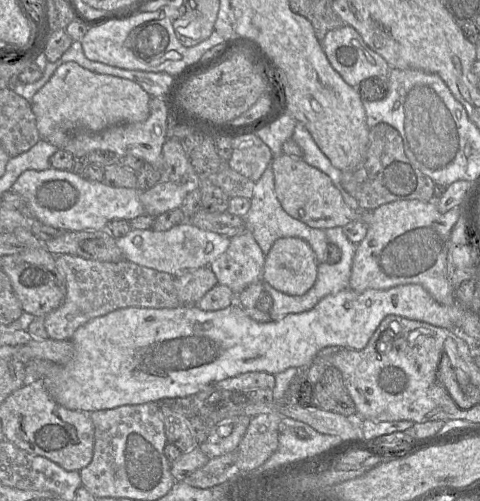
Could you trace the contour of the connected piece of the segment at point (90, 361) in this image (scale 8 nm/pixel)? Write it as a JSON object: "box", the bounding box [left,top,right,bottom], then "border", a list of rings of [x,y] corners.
{"box":[38,284,462,413],"border":[[[404,284],[387,290],[368,289],[361,293],[346,288],[324,297],[311,310],[288,314],[282,320],[266,323],[251,319],[237,303],[215,311],[204,311],[197,305],[160,309],[126,307],[80,326],[71,338],[75,348],[73,358],[59,367],[57,375],[38,378],[57,404],[70,410],[91,413],[124,405],[157,402],[164,398],[190,396],[214,387],[221,380],[246,372],[275,375],[291,367],[305,370],[325,347],[364,349],[388,315],[453,329],[461,314],[462,307],[457,301],[456,306],[439,304],[420,284]]]}

